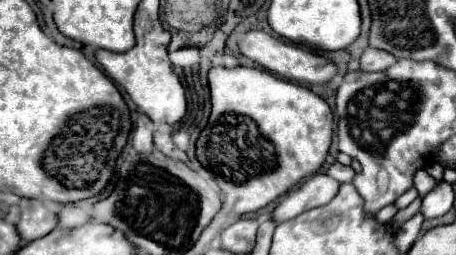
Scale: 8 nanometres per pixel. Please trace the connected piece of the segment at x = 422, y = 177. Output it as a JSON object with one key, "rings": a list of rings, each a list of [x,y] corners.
{"rings":[[[417,170],[417,172],[415,172],[415,188],[417,188],[417,192],[419,192],[421,198],[423,198],[429,190],[433,190],[435,186],[437,186],[437,180],[431,178],[425,170]]]}

